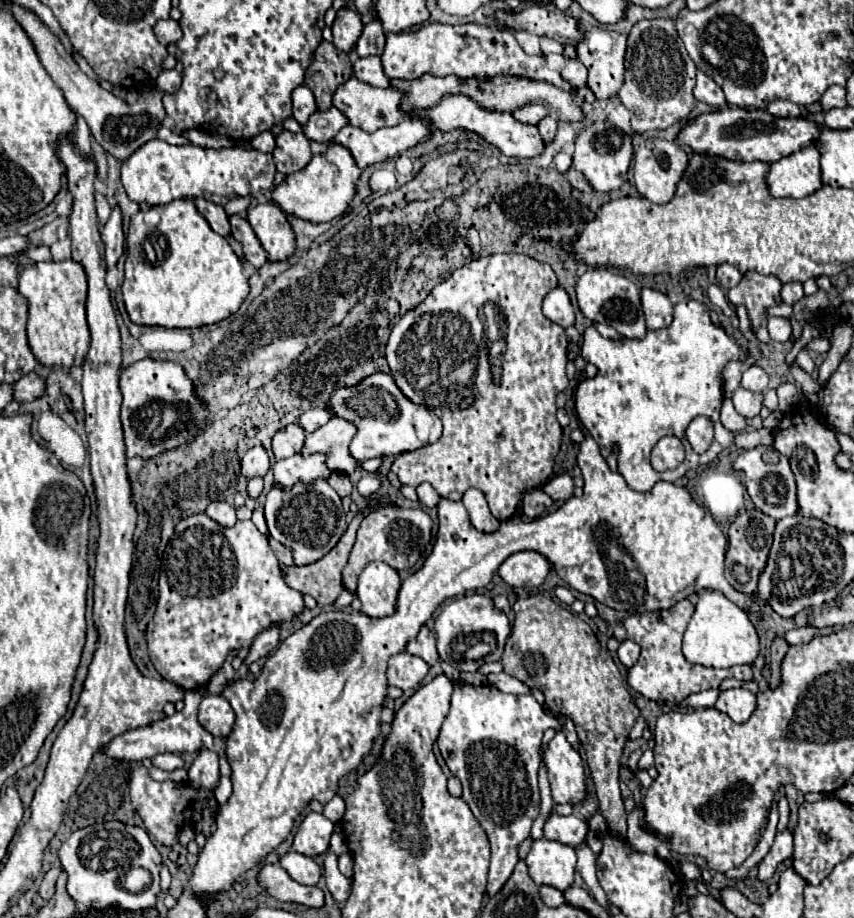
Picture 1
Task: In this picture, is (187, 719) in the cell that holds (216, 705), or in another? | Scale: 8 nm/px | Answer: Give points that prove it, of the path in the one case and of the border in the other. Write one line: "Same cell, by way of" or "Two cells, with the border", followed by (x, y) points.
Two cells, with the border (204, 695), (198, 709), (199, 724), (214, 737), (226, 739)

